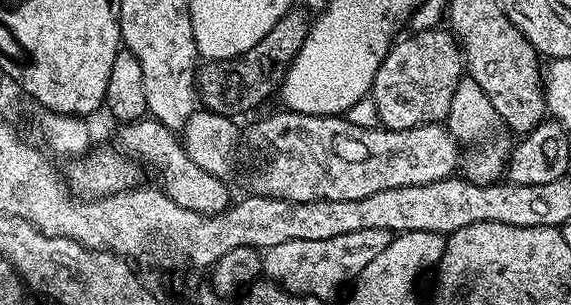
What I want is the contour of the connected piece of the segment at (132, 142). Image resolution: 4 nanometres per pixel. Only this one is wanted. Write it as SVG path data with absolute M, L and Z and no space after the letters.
M143 117L120 127L119 148L136 158L141 164L152 167L161 177L161 188L174 203L186 210L212 216L224 213L232 203L226 181L213 173L202 170L185 153L183 142L177 134L153 117Z

